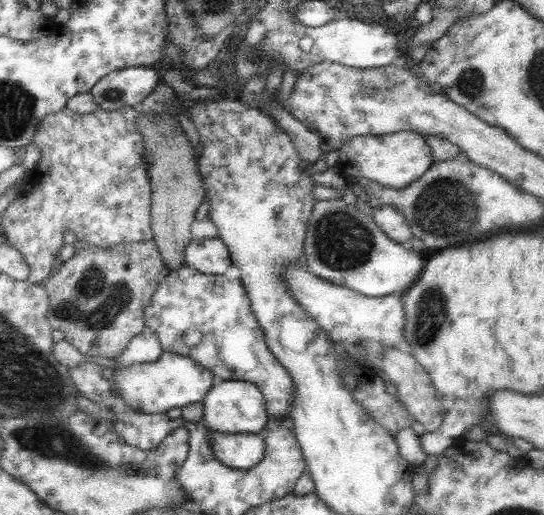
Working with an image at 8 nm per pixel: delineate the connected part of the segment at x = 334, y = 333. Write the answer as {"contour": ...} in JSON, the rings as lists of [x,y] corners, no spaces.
{"contour":[[[303,262],[287,266],[283,270],[283,283],[299,307],[326,334],[329,340],[338,344],[341,350],[359,362],[366,360],[380,366],[384,360],[385,348],[405,345],[405,310],[399,294],[372,298],[363,296],[350,288],[331,284],[311,272],[307,272]]]}

